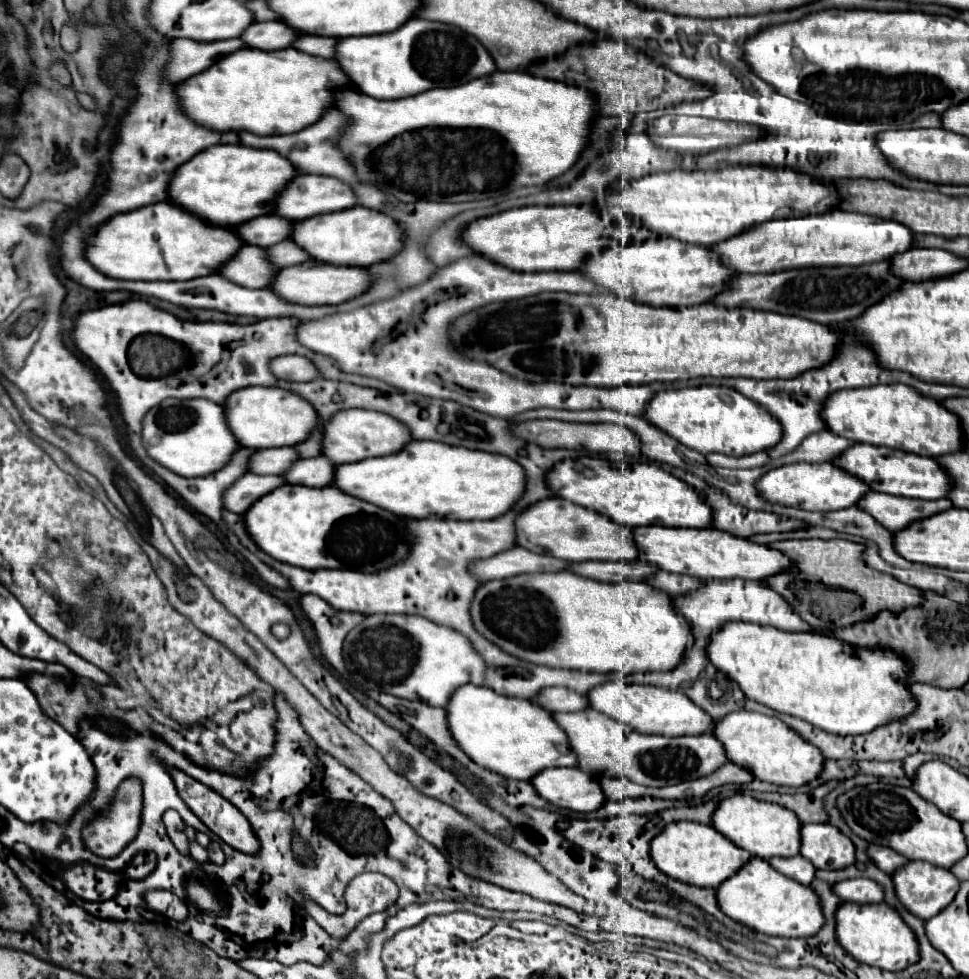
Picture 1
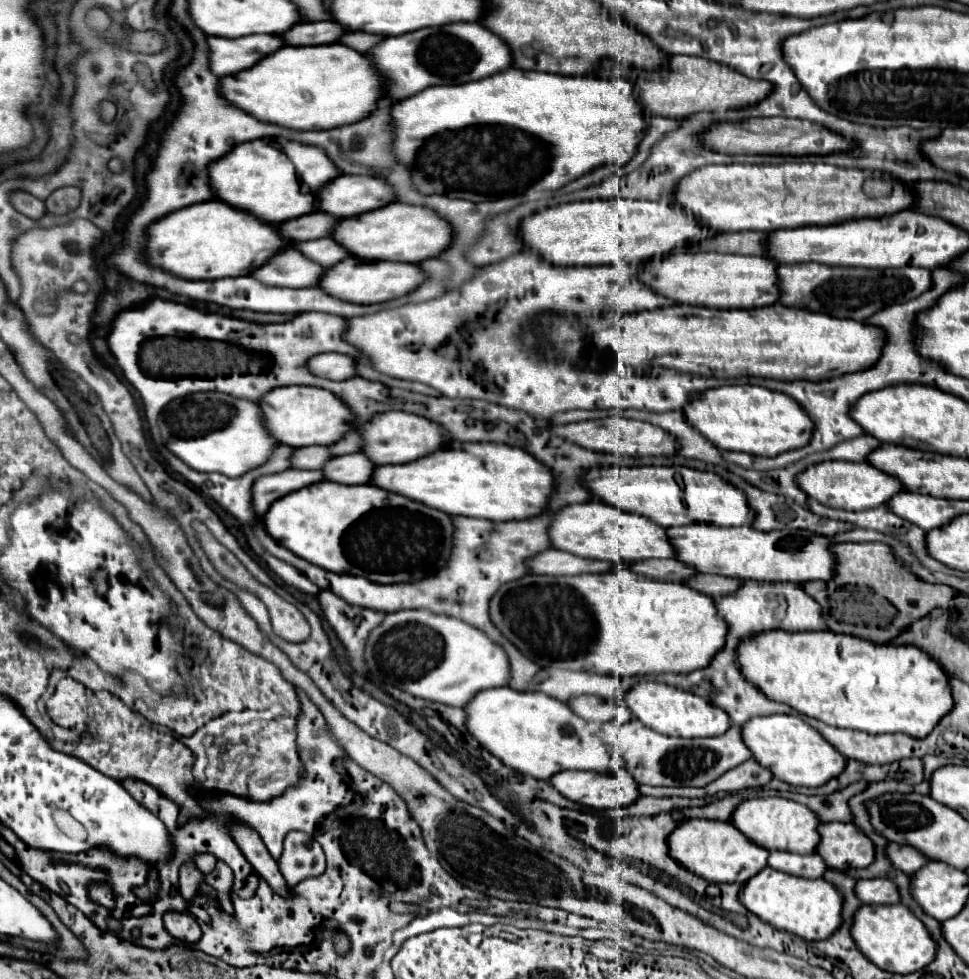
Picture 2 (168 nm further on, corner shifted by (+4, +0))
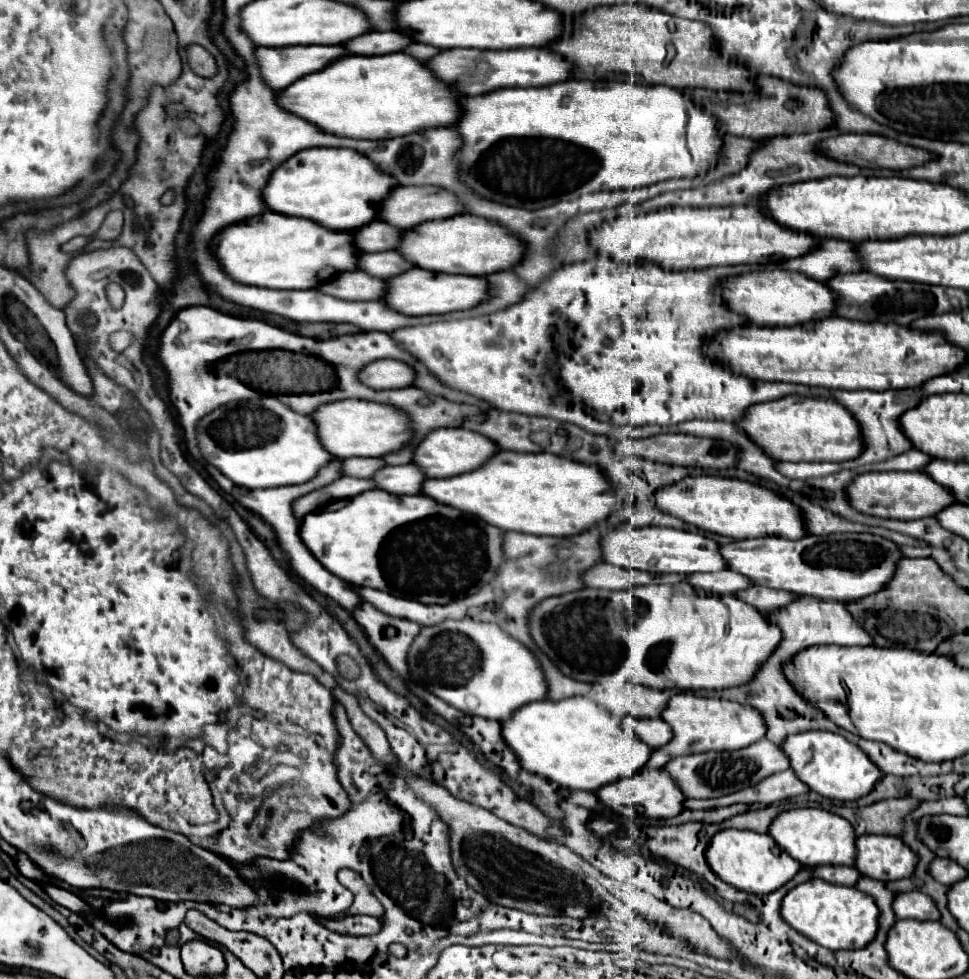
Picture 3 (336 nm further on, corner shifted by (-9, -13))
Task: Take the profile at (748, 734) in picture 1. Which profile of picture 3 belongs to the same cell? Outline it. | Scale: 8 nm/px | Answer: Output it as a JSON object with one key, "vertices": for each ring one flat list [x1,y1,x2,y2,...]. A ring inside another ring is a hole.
{"vertices":[[799,732,793,736,787,736,787,740,781,744,783,752,789,758,789,764,799,780,803,780,809,790,827,796,831,800,851,802,859,800,861,796,869,794,873,790,873,784,877,778,881,778,881,770,861,752,855,744,847,742,843,736,833,732]]}

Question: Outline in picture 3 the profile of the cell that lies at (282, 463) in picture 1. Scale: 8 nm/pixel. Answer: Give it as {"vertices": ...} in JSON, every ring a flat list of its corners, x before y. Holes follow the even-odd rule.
{"vertices":[[347,458,341,462,341,470,345,476,353,478,369,478,377,468,383,468,385,462,381,458]]}

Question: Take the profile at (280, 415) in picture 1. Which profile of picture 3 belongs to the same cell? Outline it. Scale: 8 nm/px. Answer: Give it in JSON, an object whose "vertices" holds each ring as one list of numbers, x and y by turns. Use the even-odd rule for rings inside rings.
{"vertices":[[339,400,321,404,311,416,317,426,317,438,321,446,335,456,337,460,345,460,351,456,385,456,389,452,399,450,407,444,411,430,407,426,407,418,393,406,367,402,367,400]]}

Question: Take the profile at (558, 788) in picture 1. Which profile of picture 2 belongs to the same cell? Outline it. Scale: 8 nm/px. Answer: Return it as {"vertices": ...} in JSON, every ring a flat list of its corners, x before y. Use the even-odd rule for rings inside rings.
{"vertices":[[624,769,626,779,626,793,620,797,618,781,608,773,594,773,594,771,562,771,550,777,550,783,568,799,594,807,594,809,614,809,634,803,640,797,638,783,628,775]]}

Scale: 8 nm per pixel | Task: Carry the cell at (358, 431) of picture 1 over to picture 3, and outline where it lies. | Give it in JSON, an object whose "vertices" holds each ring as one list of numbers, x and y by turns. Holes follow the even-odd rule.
{"vertices":[[437,428,437,430,431,430,415,446,413,464,417,464,427,478,449,478,449,476,479,468,495,452,497,452,497,446,491,440,485,440,485,436,477,436,477,432,469,432,465,428]]}

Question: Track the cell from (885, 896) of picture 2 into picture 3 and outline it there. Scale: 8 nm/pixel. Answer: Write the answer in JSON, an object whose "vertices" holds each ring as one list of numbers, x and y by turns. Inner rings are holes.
{"vertices":[[903,892,893,900,893,912,897,918,913,918,913,920,939,920,939,912,933,906,933,900,923,892]]}

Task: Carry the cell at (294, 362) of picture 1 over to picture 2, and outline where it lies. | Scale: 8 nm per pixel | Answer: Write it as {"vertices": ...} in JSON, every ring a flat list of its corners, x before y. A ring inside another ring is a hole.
{"vertices":[[322,353,316,355,308,361,310,369,326,379,336,379,336,381,344,381,350,377,356,377,356,361,350,355,342,355,342,353]]}

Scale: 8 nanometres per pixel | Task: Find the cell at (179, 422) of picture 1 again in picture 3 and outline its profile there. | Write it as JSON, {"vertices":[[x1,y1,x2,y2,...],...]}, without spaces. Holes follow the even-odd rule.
{"vertices":[[273,396,229,404,201,418,197,426,197,448,205,462,215,466,235,486,249,490,303,484,311,480,323,464,333,460,333,456,321,448,313,422,285,408]]}

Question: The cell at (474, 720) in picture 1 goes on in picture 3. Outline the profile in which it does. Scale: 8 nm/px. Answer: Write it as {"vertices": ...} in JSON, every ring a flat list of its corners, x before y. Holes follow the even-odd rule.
{"vertices":[[585,696,559,702,529,702,501,722,501,736,517,756,521,768,571,790,595,790,597,786,633,776,653,752,647,744,625,734,619,718,607,714]]}

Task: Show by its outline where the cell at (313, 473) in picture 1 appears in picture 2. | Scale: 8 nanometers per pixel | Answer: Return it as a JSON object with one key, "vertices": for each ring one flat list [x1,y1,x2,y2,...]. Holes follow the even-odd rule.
{"vertices":[[352,453,352,455,342,455,342,457,332,457,324,465,324,475,328,481,344,483,344,485,362,485,368,483,368,475,372,475,374,463,366,459,366,455]]}

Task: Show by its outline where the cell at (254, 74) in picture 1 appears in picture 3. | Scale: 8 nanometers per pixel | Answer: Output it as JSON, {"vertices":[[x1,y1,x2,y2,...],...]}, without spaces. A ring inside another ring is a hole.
{"vertices":[[401,52,383,56,343,56,327,64,323,70,307,74,287,88,277,92,277,104,281,110,307,120,323,132,361,140,385,140,419,132,429,126,453,126,459,116,459,94,439,82,421,60,403,56]]}

